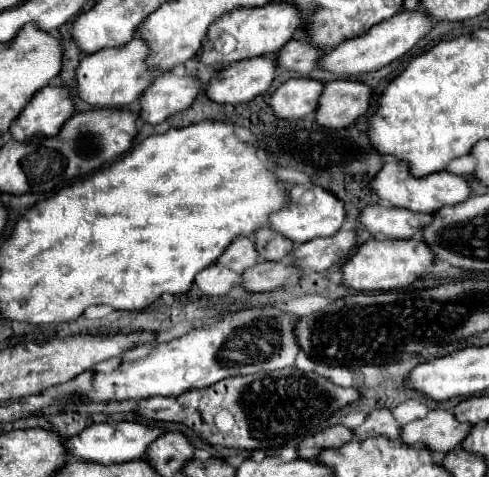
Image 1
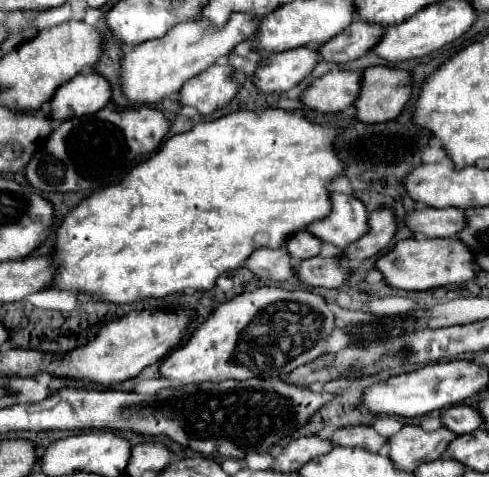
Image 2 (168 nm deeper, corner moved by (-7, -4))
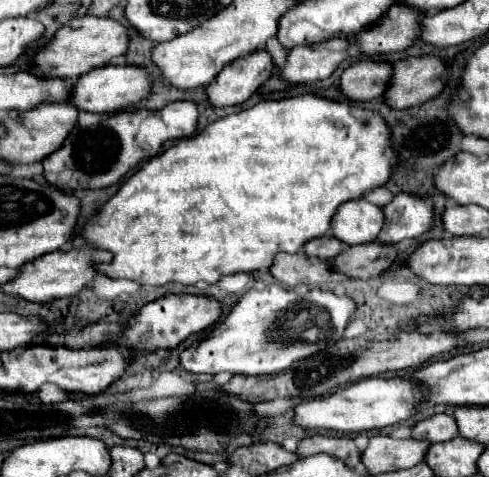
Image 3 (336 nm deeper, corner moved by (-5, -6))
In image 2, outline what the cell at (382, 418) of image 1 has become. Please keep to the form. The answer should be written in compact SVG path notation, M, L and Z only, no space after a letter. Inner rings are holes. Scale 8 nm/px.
M346 426L340 428L332 438L336 446L360 446L370 452L380 452L386 446L386 438L380 436L374 426Z

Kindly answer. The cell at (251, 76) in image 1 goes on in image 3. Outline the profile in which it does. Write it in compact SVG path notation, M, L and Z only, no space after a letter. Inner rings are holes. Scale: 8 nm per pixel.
M332 38L312 46L296 46L288 52L282 78L290 82L314 82L330 78L342 60L348 58L350 40Z

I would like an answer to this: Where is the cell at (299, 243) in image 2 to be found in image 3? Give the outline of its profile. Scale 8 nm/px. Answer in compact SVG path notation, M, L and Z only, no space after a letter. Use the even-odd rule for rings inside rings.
M326 234L326 236L320 236L318 240L310 240L310 244L304 246L304 254L316 256L316 258L322 258L322 260L332 260L342 252L342 246L344 244L338 238Z

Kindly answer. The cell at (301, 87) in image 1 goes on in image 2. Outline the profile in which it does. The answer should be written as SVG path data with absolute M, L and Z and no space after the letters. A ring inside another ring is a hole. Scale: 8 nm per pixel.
M332 70L316 78L300 96L302 104L310 110L330 114L350 108L360 90L360 72Z

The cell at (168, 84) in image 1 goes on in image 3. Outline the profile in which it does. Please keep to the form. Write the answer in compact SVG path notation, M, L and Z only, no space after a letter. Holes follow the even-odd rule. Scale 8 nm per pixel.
M256 50L250 56L238 58L208 86L208 98L214 106L234 106L246 102L274 72L274 62L268 50Z

